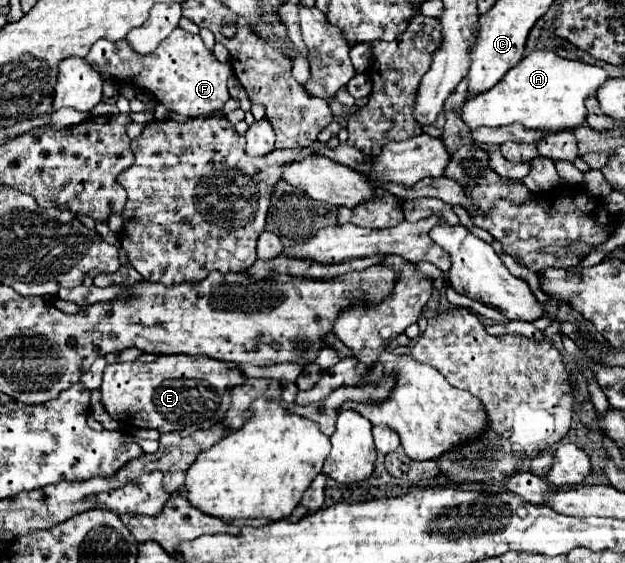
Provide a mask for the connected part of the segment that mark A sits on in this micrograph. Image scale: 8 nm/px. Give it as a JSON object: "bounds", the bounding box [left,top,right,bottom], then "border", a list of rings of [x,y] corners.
{"bounds":[455,51,609,131],"border":[[[533,51],[523,57],[519,65],[509,69],[491,91],[469,97],[455,113],[467,123],[469,129],[501,127],[507,123],[523,123],[525,127],[541,131],[567,131],[585,121],[585,99],[609,79],[607,71],[599,65],[563,59],[551,51]]]}

